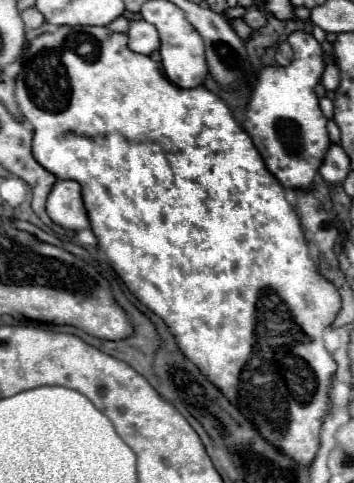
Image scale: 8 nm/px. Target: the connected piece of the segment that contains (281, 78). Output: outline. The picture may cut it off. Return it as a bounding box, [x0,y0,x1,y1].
[244,31,330,189]

